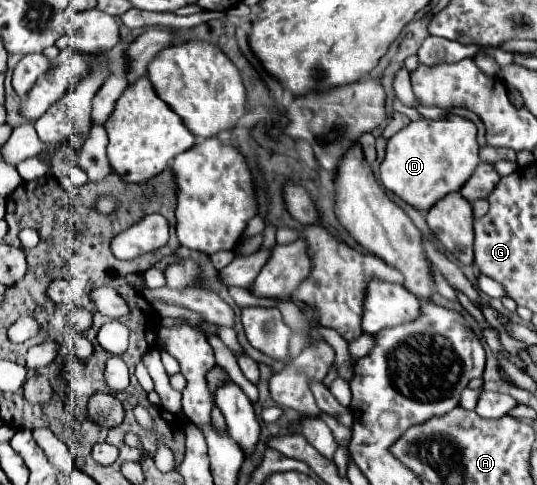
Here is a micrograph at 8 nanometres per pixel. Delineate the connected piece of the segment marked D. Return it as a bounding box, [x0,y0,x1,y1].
[380,115,480,211]

